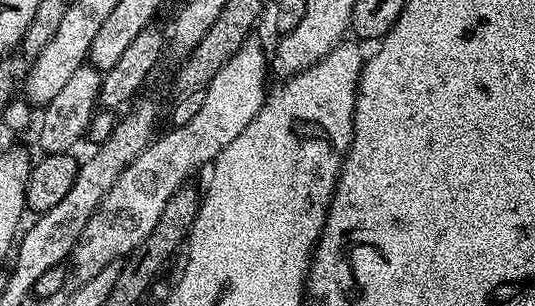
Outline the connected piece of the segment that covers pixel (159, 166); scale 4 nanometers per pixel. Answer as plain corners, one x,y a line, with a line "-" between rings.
256,38
246,39
236,50
236,54
232,54
228,58
228,62
224,62
224,66
220,66
220,70
212,78
212,82
206,85
204,106
200,106
200,110
193,116
192,122
188,122
188,126
171,127
167,136
159,135
151,140
149,146
136,158
136,162
132,162
122,171
120,178
116,178
112,190
108,190
108,194
104,194
100,206
96,206
92,218
88,218
88,226
84,226
84,234
80,234
68,261
75,285
87,284
92,278
96,278
96,274
100,274
100,270
104,270
104,266
119,263
125,260
126,255
132,250
136,250
136,246
140,246
140,242
144,242
144,238
148,238
148,234
152,234
152,226
156,226
156,221
160,219
160,213
164,210
168,198
172,198
172,194
176,194
176,190
182,188
189,181
186,179
197,168
202,168
205,164
207,167
213,162
222,153
224,146
228,146
228,142
234,141
244,131
244,126
248,126
248,122
252,122
258,117
258,111
262,109
268,97
266,68
268,72
268,60
266,64
266,52
262,49
261,42

